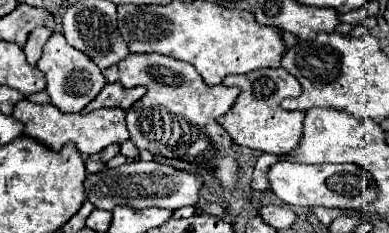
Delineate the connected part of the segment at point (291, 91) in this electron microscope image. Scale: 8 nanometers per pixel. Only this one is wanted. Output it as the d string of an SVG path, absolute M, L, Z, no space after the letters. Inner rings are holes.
M264 68L264 70L254 70L248 74L228 76L222 84L240 88L240 96L236 104L232 106L232 110L226 116L218 118L218 124L228 132L228 136L236 144L266 152L266 154L276 154L276 156L284 156L300 144L304 112L294 114L280 108L280 102L284 98L300 96L302 92L300 82L292 74L288 74L284 68L272 68L272 70Z

